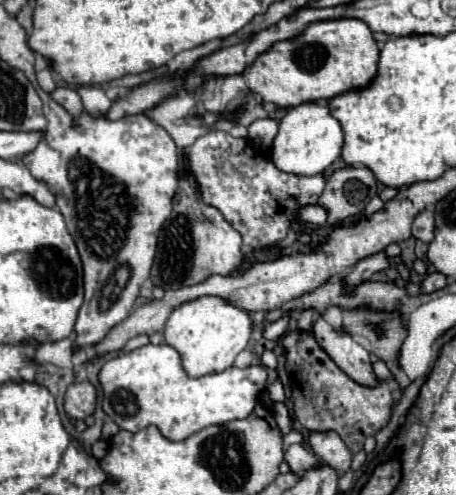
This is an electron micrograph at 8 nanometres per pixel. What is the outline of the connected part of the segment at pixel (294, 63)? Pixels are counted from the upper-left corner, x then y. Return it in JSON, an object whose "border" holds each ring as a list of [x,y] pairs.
{"border":[[[330,19],[330,21],[314,21],[306,25],[306,29],[288,41],[274,43],[266,53],[258,55],[258,59],[242,71],[242,77],[248,89],[262,97],[264,103],[274,103],[276,107],[296,107],[306,101],[332,99],[348,89],[364,87],[376,75],[380,49],[372,39],[372,31],[360,19]]]}

